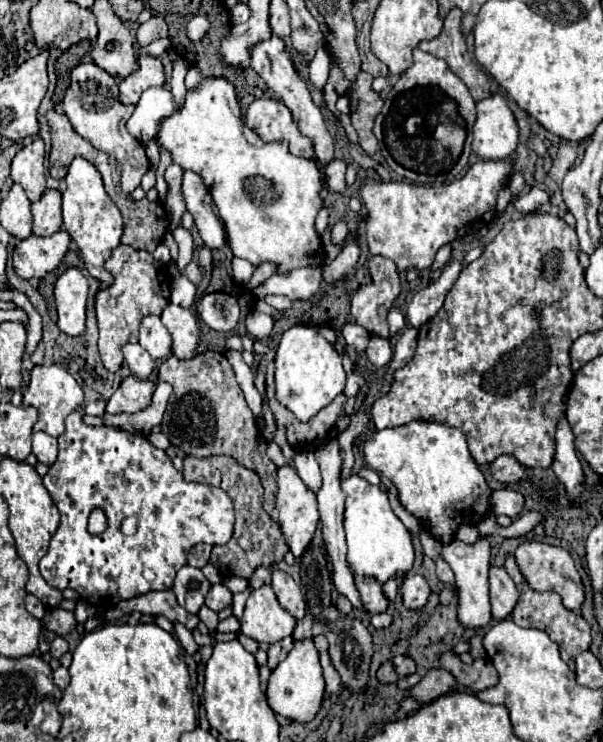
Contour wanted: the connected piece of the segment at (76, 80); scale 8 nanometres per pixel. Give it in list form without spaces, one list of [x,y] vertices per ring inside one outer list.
[[[84,61],[76,65],[70,75],[70,87],[64,95],[62,109],[68,115],[76,133],[80,133],[96,149],[112,155],[118,161],[118,165],[124,171],[120,179],[120,187],[124,193],[132,193],[140,185],[142,175],[150,169],[150,161],[144,153],[144,145],[126,131],[126,121],[134,109],[118,101],[118,83],[114,81],[114,77],[92,61]]]

